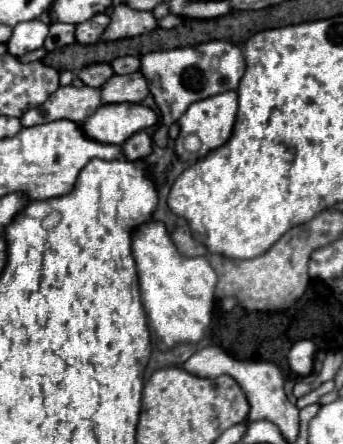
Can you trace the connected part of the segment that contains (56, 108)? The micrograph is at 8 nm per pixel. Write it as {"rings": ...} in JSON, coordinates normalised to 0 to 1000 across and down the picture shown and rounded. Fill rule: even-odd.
{"rings":[[[175,194],[128,234],[87,243],[58,275],[82,284],[111,284],[157,270],[216,270],[239,275],[262,257],[274,257],[297,239],[292,230],[292,198],[262,198],[262,194]]]}

